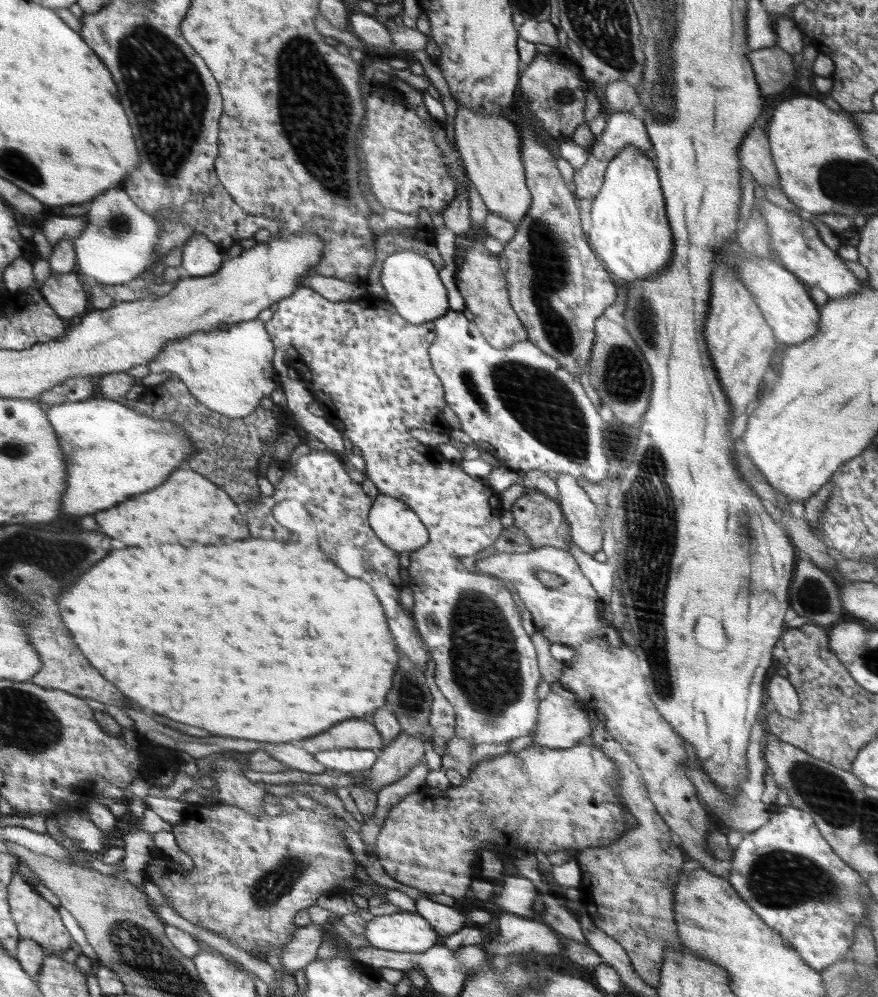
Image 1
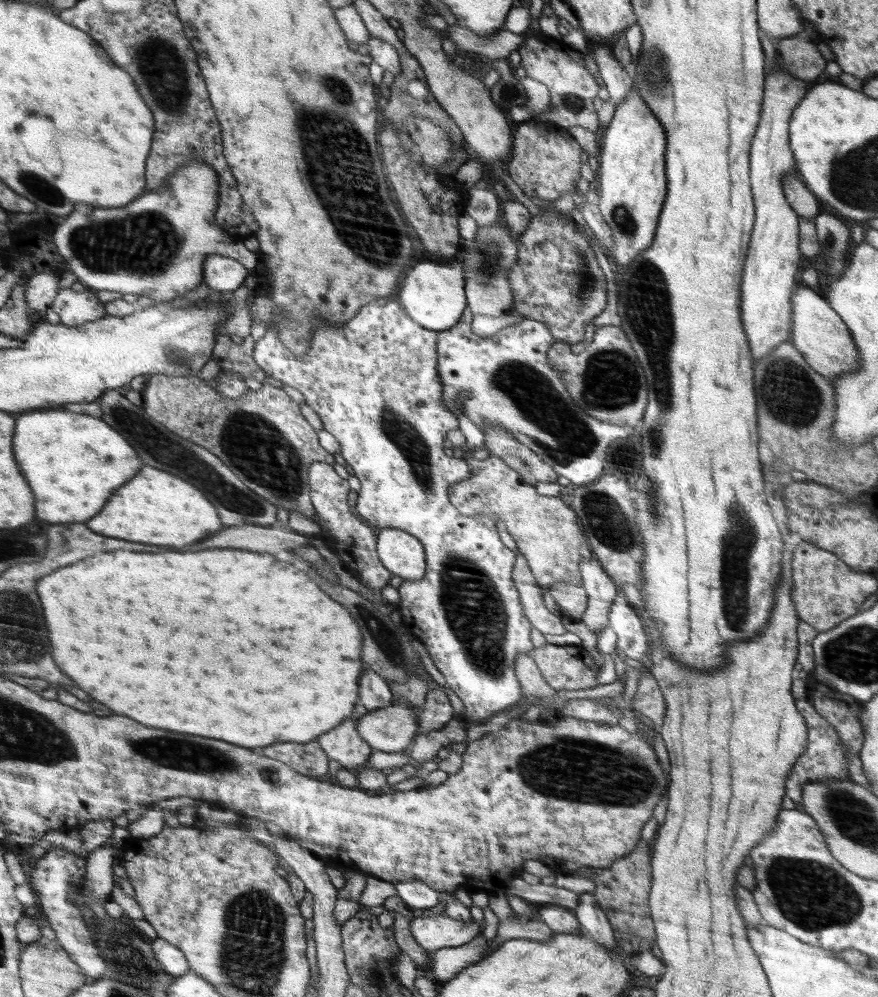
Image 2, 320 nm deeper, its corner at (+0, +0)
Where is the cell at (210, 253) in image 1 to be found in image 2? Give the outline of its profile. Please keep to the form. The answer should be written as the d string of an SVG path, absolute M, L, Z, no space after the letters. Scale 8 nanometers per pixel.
M220 254L210 255L205 267L202 268L202 278L206 285L206 291L226 292L236 290L246 278L246 268L241 263Z

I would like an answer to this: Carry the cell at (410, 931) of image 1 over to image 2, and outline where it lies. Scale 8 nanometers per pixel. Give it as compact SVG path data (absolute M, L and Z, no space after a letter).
M440 914L431 917L416 917L411 922L410 930L416 942L431 954L439 948L468 944L481 934L484 926L484 922L480 924L473 919L454 920L448 915Z

